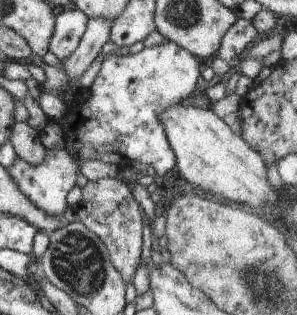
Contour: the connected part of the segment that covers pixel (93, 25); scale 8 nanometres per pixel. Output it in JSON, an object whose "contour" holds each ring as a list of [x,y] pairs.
{"contour":[[[89,17],[75,51],[66,60],[59,62],[59,68],[71,79],[81,76],[100,53],[102,46],[110,40],[111,26],[111,19]]]}

